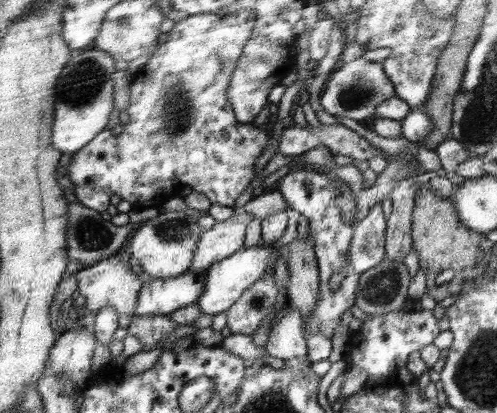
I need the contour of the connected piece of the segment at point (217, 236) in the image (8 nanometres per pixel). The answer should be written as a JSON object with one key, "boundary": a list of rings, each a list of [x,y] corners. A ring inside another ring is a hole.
{"boundary":[[[237,210],[227,220],[216,221],[211,229],[200,236],[192,267],[186,272],[205,274],[213,264],[244,248],[245,229],[255,218],[252,213]]]}

